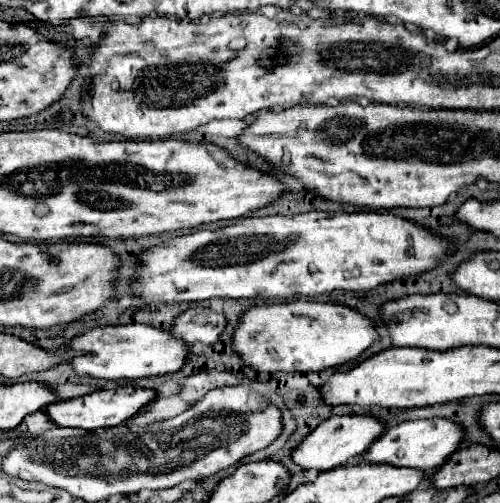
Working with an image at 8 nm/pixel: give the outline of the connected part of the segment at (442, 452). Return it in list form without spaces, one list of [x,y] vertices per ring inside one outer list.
[[[420,419],[420,421],[406,421],[394,427],[388,427],[370,447],[366,453],[362,453],[364,463],[386,463],[394,467],[410,467],[420,469],[424,473],[434,471],[452,455],[452,451],[458,449],[458,443],[462,441],[462,427],[448,419]]]

